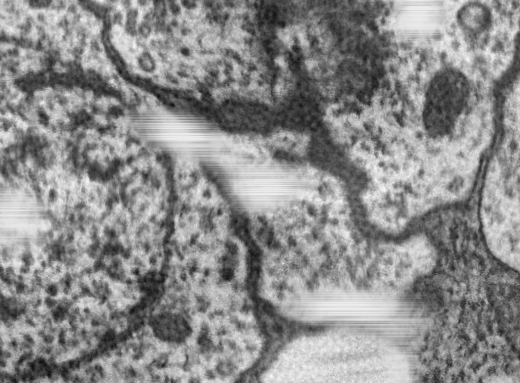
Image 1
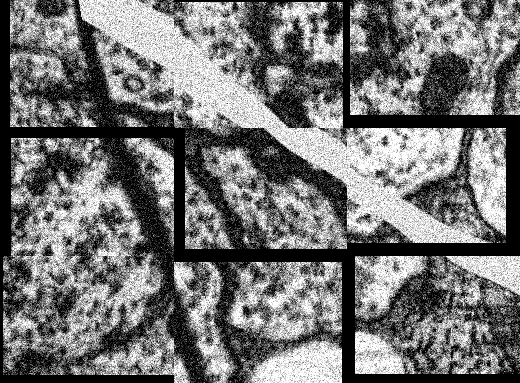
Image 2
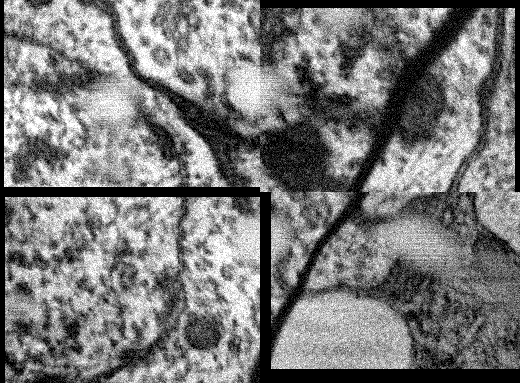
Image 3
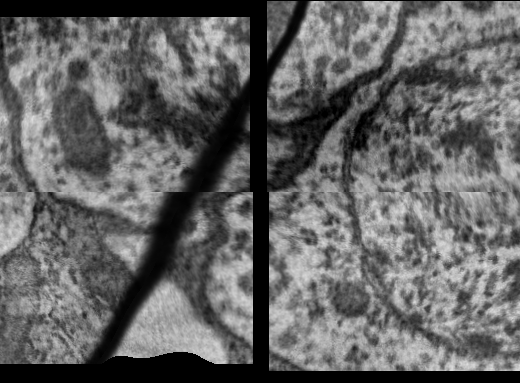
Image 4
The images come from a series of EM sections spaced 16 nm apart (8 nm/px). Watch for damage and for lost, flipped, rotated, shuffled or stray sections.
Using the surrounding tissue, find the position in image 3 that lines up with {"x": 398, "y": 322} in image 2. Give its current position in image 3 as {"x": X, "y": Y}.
{"x": 398, "y": 289}

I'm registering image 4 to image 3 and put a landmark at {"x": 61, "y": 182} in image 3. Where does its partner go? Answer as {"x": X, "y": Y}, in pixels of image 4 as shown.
{"x": 452, "y": 170}

